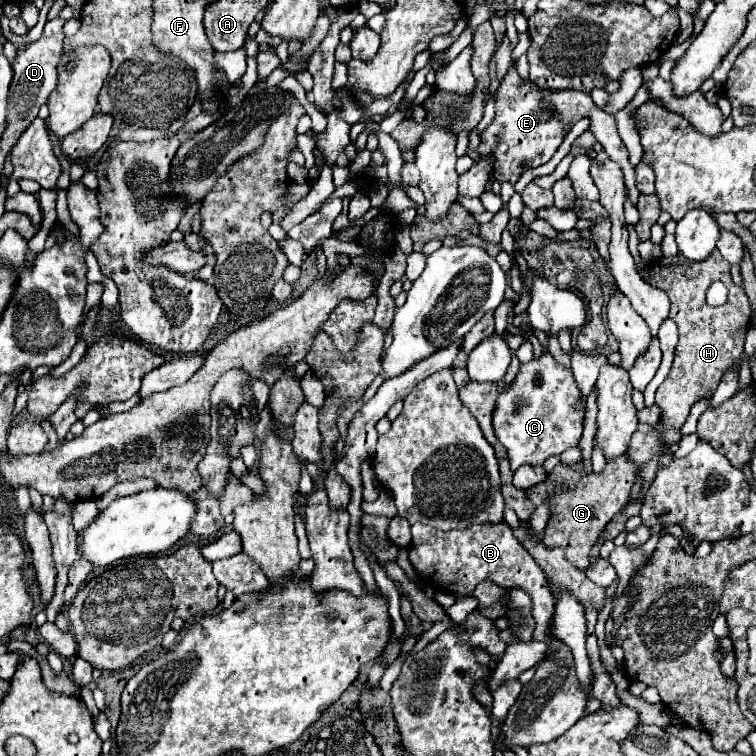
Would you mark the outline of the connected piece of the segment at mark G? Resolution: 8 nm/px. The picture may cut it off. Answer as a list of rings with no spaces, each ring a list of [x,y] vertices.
[[[622,454],[620,458],[614,458],[604,466],[600,474],[586,474],[582,462],[576,466],[558,464],[544,482],[532,486],[526,490],[526,496],[530,500],[548,500],[546,494],[552,492],[552,486],[560,486],[556,494],[552,494],[552,518],[548,522],[548,528],[544,528],[542,542],[546,546],[560,546],[566,552],[566,558],[580,570],[586,570],[590,566],[590,550],[598,542],[602,530],[606,524],[628,504],[632,482],[636,482],[636,466],[628,462],[628,454]]]

